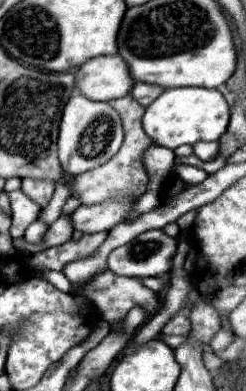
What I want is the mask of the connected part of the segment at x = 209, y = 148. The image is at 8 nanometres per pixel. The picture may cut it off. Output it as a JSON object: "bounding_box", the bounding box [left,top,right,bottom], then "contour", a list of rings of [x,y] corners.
{"bounding_box":[193,142,219,162],"contour":[[[197,142],[193,148],[195,148],[195,156],[203,162],[213,160],[219,154],[219,144],[217,142]]]}

